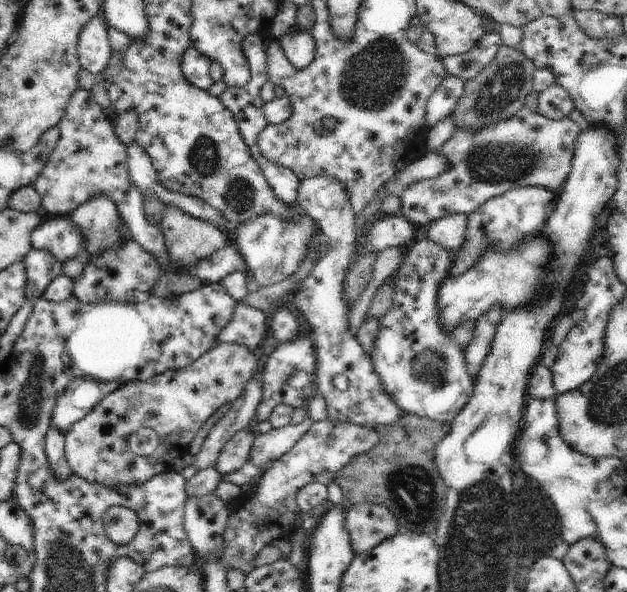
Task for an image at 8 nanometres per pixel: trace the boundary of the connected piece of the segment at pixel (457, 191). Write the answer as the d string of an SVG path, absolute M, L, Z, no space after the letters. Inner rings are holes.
M526 106L522 107L514 117L488 125L480 131L456 129L452 137L444 145L438 147L438 153L446 155L446 159L452 163L452 169L444 171L438 177L412 183L402 193L401 209L397 215L406 217L414 225L430 226L452 213L468 216L488 199L502 195L516 187L541 186L558 194L572 170L574 143L582 131L583 127L579 123L574 123L569 117L550 120Z

